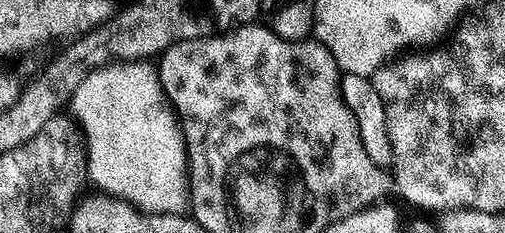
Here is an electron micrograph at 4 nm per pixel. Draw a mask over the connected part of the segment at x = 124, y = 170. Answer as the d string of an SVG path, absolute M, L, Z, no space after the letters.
M122 60L119 62L113 62L108 64L105 68L96 68L93 72L88 75L87 78L81 82L78 87L76 87L75 92L72 94L72 99L70 101L70 108L73 108L76 111L76 120L75 123L78 125L80 123L80 128L84 131L84 136L82 143L86 149L86 163L88 165L88 178L89 181L94 185L97 184L99 191L101 193L116 196L119 200L125 200L127 204L133 204L135 208L140 209L142 212L151 212L154 216L179 216L181 214L187 213L190 208L190 193L188 191L188 147L184 144L184 133L180 130L180 121L175 112L172 110L172 105L168 103L165 94L164 94L164 87L160 85L160 74L155 63L149 62L148 60Z

